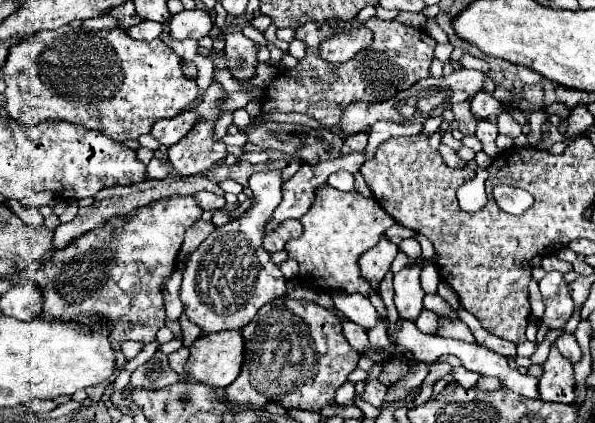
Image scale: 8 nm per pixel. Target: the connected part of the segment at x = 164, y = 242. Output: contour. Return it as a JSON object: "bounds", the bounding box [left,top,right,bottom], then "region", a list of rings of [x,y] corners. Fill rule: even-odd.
{"bounds":[34,196,202,358],"region":[[[172,196],[156,200],[148,206],[134,210],[138,214],[118,216],[112,218],[106,226],[86,232],[84,236],[76,238],[64,250],[52,254],[52,258],[34,274],[36,284],[42,290],[44,304],[42,312],[58,318],[58,320],[82,320],[84,324],[92,324],[94,320],[88,314],[96,314],[102,322],[108,324],[110,330],[110,344],[116,350],[116,358],[120,354],[120,344],[126,340],[136,342],[154,342],[158,328],[164,326],[164,282],[176,270],[176,256],[184,242],[184,232],[196,220],[200,220],[202,208],[194,202],[192,196]]]}

